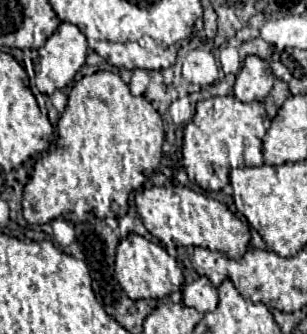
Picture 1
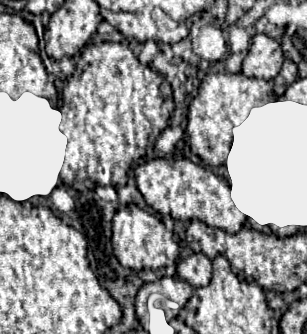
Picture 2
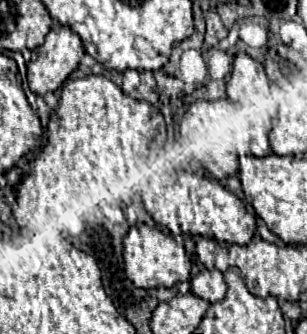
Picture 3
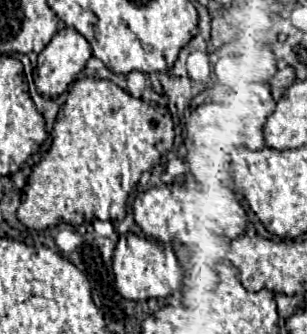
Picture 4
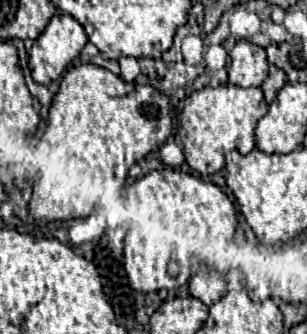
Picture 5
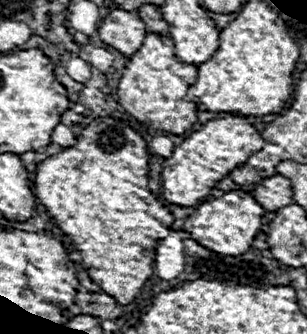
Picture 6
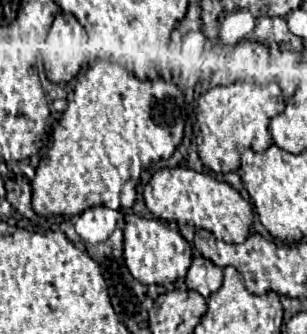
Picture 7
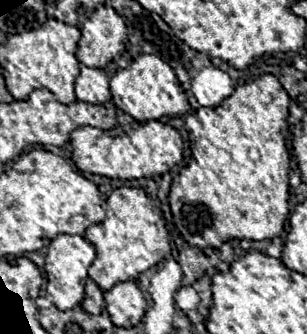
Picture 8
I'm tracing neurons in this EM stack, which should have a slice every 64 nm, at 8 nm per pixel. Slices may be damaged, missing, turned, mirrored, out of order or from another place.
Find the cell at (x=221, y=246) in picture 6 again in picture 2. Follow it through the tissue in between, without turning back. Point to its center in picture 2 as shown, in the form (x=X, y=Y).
(x=140, y=241)

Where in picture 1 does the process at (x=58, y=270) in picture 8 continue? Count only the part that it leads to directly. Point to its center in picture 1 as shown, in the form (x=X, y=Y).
(x=289, y=139)

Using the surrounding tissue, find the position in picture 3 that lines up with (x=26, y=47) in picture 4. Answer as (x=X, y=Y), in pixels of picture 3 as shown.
(x=20, y=43)

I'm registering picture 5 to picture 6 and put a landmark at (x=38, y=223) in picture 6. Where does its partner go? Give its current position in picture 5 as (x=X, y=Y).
(x=40, y=91)

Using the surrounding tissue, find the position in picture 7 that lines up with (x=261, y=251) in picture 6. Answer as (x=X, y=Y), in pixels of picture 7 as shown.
(x=148, y=299)

